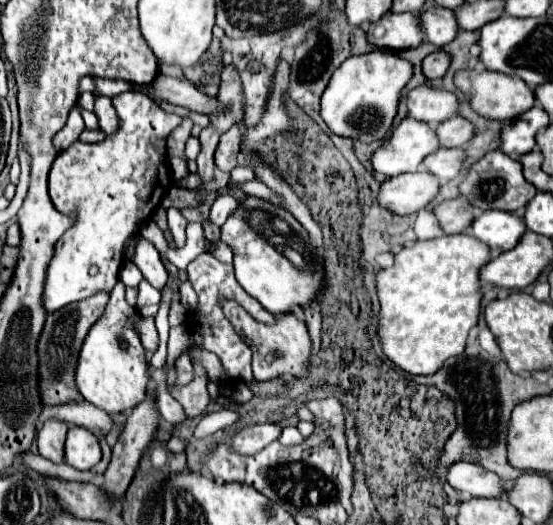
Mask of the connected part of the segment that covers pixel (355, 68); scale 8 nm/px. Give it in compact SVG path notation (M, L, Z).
M373 50L365 56L351 56L347 58L331 76L323 96L321 96L321 118L329 126L333 134L345 136L345 138L359 138L363 142L373 142L375 138L385 138L391 122L397 114L397 102L403 86L411 78L411 62L399 58L395 52L383 52L383 50Z

